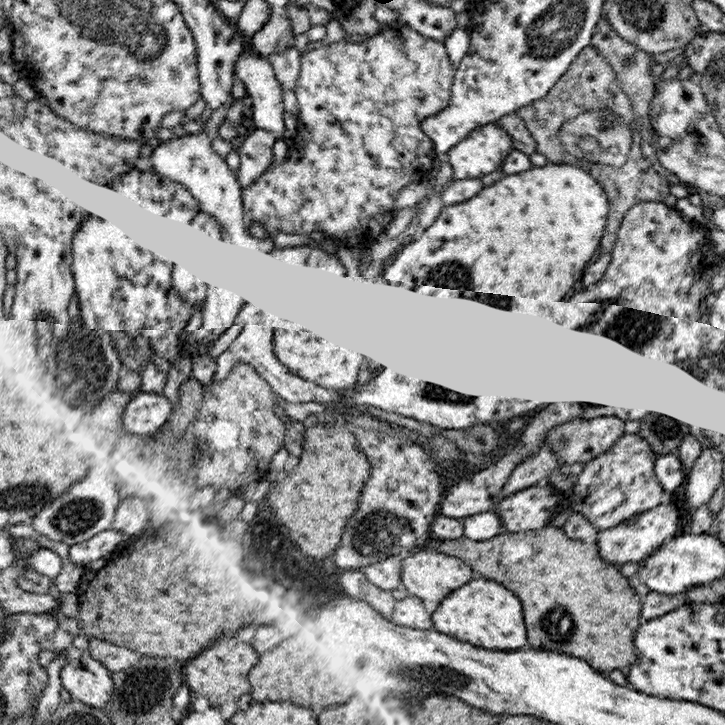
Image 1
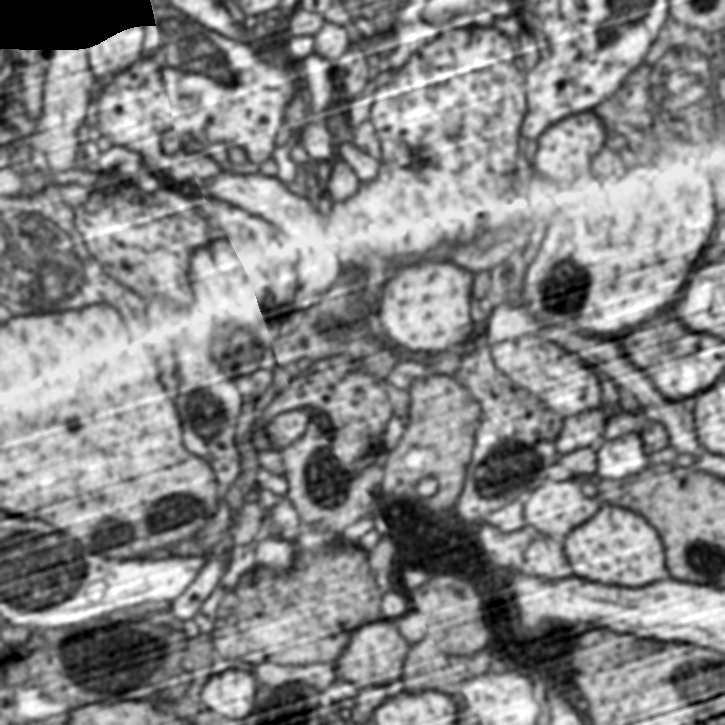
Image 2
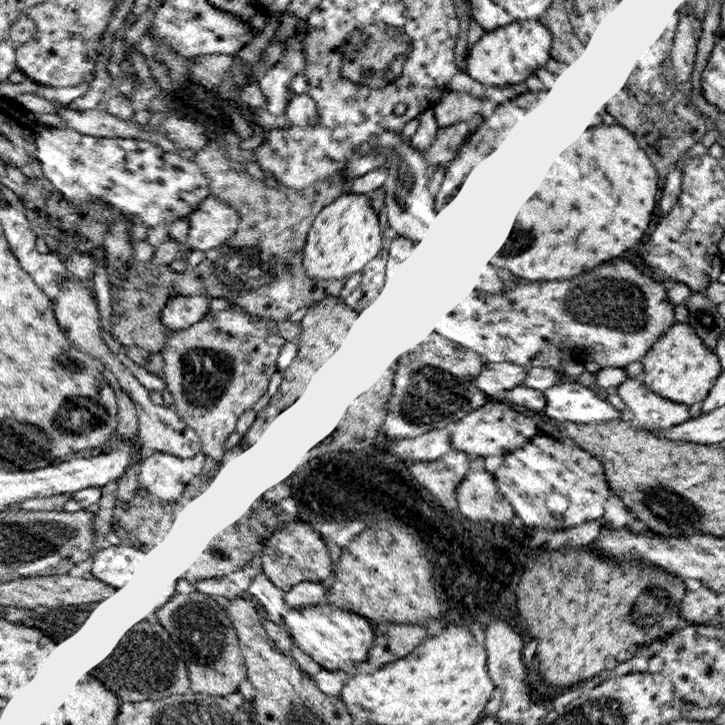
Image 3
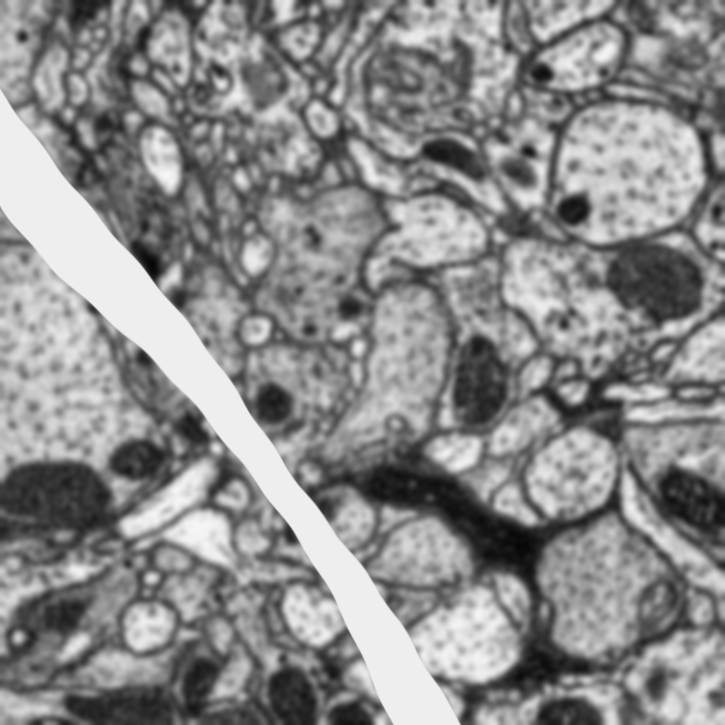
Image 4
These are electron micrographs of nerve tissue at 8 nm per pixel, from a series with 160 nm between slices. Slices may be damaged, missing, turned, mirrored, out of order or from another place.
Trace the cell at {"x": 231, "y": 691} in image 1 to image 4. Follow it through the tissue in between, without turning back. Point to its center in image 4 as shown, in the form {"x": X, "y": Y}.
{"x": 341, "y": 520}

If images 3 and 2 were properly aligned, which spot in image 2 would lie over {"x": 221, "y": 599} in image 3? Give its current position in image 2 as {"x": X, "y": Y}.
{"x": 302, "y": 691}

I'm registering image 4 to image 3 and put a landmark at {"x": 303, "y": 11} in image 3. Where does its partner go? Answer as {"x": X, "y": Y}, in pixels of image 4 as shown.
{"x": 346, "y": 38}

